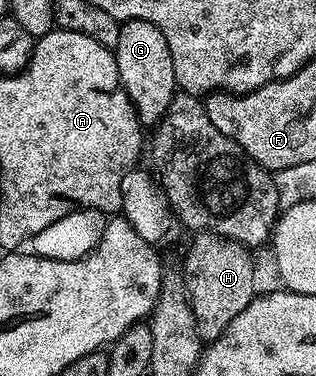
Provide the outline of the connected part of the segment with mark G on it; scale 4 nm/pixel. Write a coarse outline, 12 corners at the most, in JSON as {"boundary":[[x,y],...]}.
{"boundary":[[119,27],[117,72],[140,122],[163,121],[177,93],[161,28]]}

